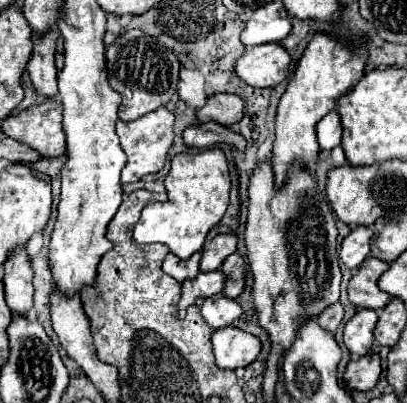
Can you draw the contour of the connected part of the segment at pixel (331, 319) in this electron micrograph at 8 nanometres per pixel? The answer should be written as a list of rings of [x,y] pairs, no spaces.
[[[341,303],[329,305],[329,309],[325,309],[325,311],[319,315],[319,325],[321,325],[323,329],[335,333],[335,329],[337,329],[339,323],[341,323],[341,319],[343,319],[343,307],[341,307]]]

